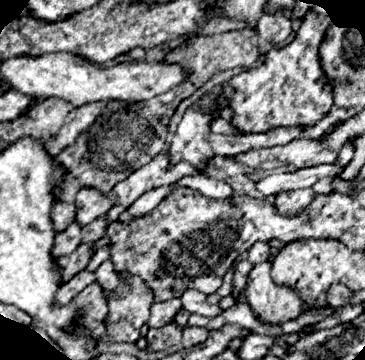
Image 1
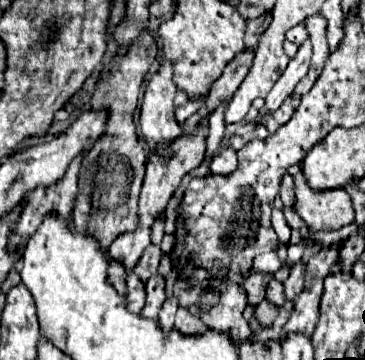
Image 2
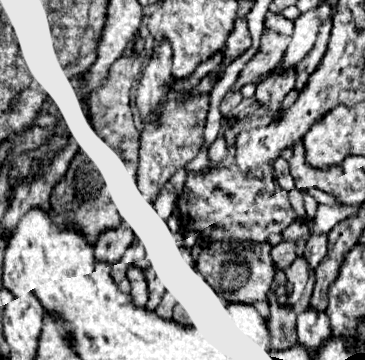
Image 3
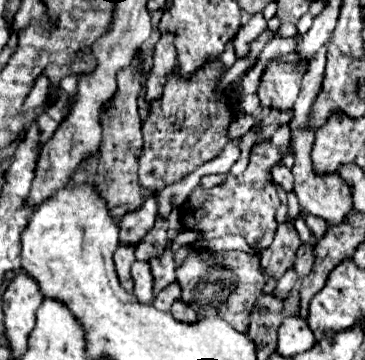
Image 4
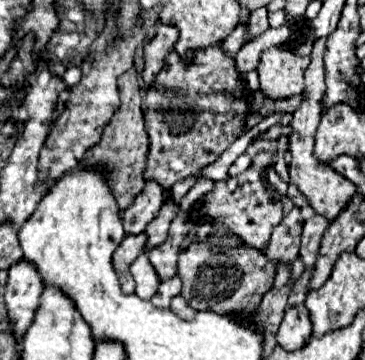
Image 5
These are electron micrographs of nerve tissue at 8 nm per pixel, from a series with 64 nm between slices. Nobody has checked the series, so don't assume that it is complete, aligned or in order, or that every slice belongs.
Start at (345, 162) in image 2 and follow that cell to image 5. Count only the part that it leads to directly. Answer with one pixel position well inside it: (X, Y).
(343, 132)

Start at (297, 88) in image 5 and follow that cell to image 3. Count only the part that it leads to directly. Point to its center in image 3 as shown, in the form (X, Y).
(272, 92)

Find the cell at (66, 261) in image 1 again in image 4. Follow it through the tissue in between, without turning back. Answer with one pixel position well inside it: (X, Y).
(164, 274)

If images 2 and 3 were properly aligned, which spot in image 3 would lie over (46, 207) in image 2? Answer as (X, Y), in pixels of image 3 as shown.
(26, 217)

